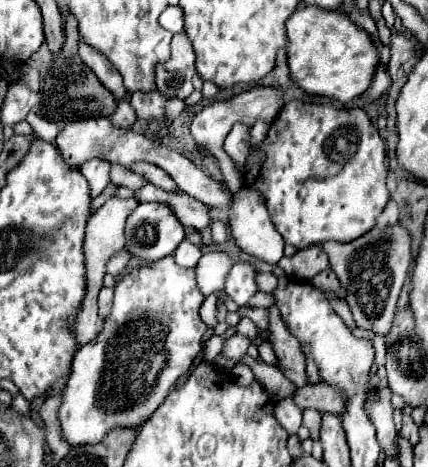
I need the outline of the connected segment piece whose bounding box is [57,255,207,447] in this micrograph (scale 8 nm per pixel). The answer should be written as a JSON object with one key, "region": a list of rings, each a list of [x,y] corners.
{"region":[[[173,255],[121,275],[115,285],[111,313],[105,319],[101,333],[75,353],[67,385],[61,395],[57,417],[63,431],[61,435],[71,447],[99,443],[113,427],[139,427],[155,413],[169,395],[177,377],[189,371],[193,359],[203,349],[203,335],[207,331],[207,325],[199,317],[203,299],[203,293],[197,289],[195,269],[179,267]]]}

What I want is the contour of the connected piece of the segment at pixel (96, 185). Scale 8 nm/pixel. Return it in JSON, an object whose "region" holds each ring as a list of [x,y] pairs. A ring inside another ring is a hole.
{"region":[[[91,159],[91,163],[85,163],[85,167],[81,167],[81,173],[85,175],[91,189],[91,199],[95,199],[109,185],[109,167],[111,165],[103,159]]]}

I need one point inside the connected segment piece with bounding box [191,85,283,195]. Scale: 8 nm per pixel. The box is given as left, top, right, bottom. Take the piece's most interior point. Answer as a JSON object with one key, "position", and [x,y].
{"position":[210,126]}

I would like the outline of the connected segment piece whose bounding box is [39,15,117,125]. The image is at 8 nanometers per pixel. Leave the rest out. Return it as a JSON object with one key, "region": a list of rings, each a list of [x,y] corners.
{"region":[[[67,15],[65,43],[49,65],[49,73],[45,75],[45,83],[41,87],[41,107],[39,107],[39,115],[57,125],[61,125],[65,119],[97,117],[97,109],[99,109],[101,117],[107,117],[113,113],[113,109],[117,105],[113,93],[109,89],[105,89],[101,85],[101,81],[93,75],[93,71],[81,61],[81,57],[77,53],[77,41],[79,41],[77,19],[73,15]]]}

